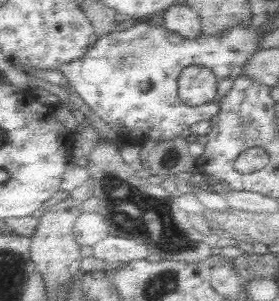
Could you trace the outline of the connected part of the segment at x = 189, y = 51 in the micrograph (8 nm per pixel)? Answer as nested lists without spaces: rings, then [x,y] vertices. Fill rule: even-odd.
[[[138,23],[126,31],[114,31],[110,35],[98,38],[95,46],[90,48],[88,55],[60,67],[62,74],[68,78],[74,91],[82,97],[82,101],[96,113],[104,123],[114,127],[117,132],[117,143],[141,145],[144,141],[160,138],[174,137],[182,129],[191,127],[195,123],[210,120],[222,111],[222,101],[230,93],[233,81],[243,70],[244,65],[254,55],[257,35],[250,26],[241,26],[232,29],[226,35],[200,35],[198,39],[182,39],[179,35],[167,31],[162,24]],[[192,64],[206,66],[211,69],[213,79],[216,81],[215,98],[203,106],[188,107],[179,101],[177,92],[177,77],[184,67]]]

